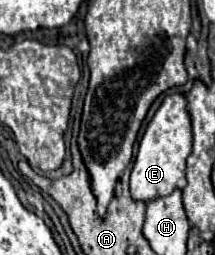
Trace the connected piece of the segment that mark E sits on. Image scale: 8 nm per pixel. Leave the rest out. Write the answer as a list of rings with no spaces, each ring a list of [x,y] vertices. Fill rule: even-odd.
[[[169,93],[161,101],[161,107],[149,121],[131,171],[131,195],[139,201],[151,201],[161,195],[169,195],[173,189],[185,187],[185,161],[191,153],[193,131],[191,117],[187,111],[187,99],[183,93]]]

